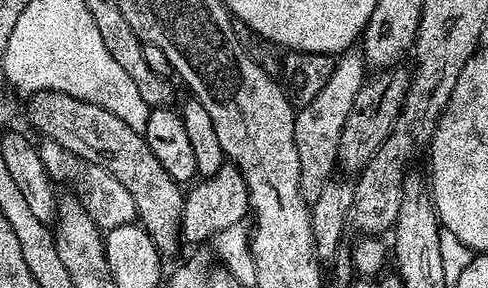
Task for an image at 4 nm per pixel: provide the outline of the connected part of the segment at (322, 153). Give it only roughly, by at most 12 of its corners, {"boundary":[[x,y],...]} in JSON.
{"boundary":[[361,50],[334,59],[294,116],[307,204],[336,171],[340,129],[368,78]]}

